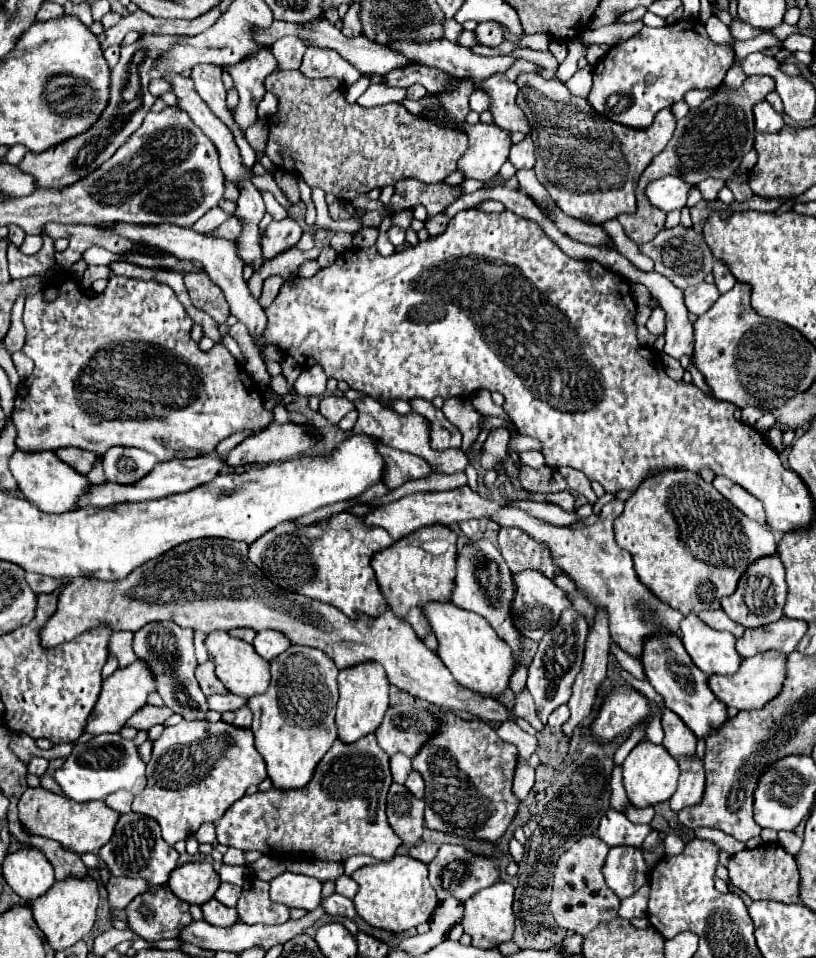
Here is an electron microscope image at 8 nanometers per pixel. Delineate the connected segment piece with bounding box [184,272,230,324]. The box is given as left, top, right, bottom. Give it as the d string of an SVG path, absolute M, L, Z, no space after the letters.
M206 272L184 274L184 284L186 284L190 300L196 308L204 310L218 324L226 322L226 316L230 314L230 310L228 310L224 292L208 278Z

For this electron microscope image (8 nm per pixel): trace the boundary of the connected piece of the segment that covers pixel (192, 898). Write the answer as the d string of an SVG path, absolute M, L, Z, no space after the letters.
M186 862L172 870L168 886L180 900L202 906L218 890L220 876L210 862Z

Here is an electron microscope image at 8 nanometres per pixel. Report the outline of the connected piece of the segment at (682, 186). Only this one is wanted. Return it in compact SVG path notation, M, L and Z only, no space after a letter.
M664 176L664 178L658 178L656 182L648 184L646 196L652 206L658 206L664 212L670 212L670 210L686 206L690 188L692 188L692 184L684 182L684 178L680 178L680 176Z

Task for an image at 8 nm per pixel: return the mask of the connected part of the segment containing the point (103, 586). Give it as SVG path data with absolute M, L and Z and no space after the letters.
M200 538L196 542L184 542L184 546L176 546L176 550L168 550L164 558L156 558L156 562L146 562L140 566L140 570L134 570L128 574L128 578L116 580L116 582L100 582L98 578L72 578L70 584L64 586L58 598L56 614L50 618L50 622L42 628L40 638L42 646L58 646L62 642L70 642L80 632L90 630L98 624L110 624L112 630L140 630L148 622L158 620L172 620L182 628L212 632L212 630L232 630L238 626L260 630L276 630L284 634L292 644L312 646L328 654L338 668L348 668L366 660L376 660L384 666L388 682L420 700L426 700L438 708L450 708L450 710L464 710L472 716L486 720L486 722L506 722L510 712L508 708L496 700L496 698L484 698L482 694L476 694L474 690L468 690L466 686L460 686L448 668L442 664L436 652L424 646L424 642L416 636L412 626L408 626L404 620L394 616L390 610L380 614L378 618L370 618L366 614L358 614L356 618L348 618L344 612L340 612L332 604L324 604L312 598L306 598L302 594L286 592L282 588L276 588L264 574L258 570L250 558L248 558L248 546L244 542L232 542L224 538Z

